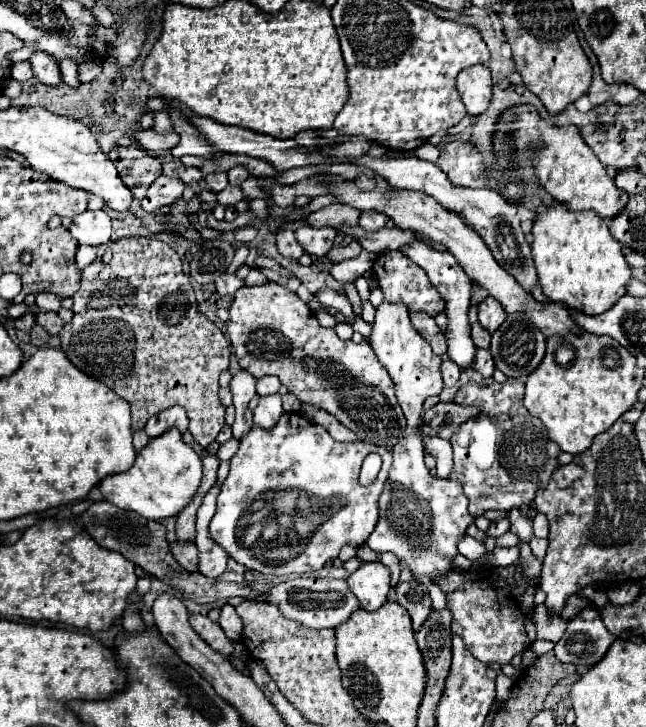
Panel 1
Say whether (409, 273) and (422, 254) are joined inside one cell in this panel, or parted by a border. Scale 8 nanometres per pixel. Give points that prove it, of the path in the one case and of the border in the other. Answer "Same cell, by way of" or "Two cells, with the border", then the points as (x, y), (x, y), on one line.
Two cells, with the border (401, 250), (401, 252), (404, 252), (416, 265), (419, 265), (426, 272), (432, 285), (438, 290), (440, 297), (445, 301), (443, 312)

